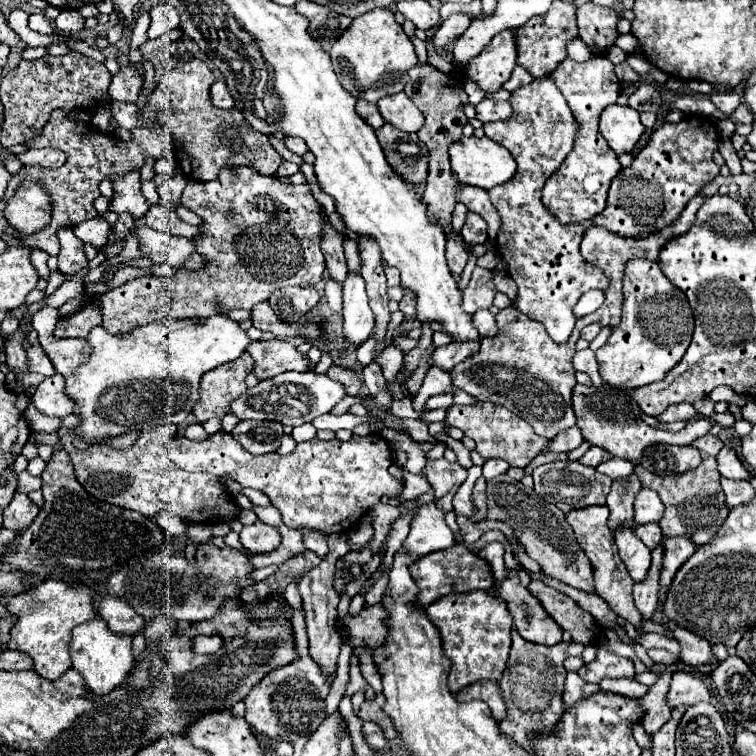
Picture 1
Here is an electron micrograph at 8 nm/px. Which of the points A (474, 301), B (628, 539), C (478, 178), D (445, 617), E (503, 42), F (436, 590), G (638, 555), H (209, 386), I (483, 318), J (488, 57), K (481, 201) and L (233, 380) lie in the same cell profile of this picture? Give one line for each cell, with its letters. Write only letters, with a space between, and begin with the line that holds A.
A
B G
C
D
E J
F
H L
I
K

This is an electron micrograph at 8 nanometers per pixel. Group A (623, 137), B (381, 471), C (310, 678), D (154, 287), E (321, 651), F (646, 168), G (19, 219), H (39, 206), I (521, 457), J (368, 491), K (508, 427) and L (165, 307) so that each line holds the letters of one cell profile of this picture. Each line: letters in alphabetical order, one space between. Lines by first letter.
A
B J
C
D L
E
F
G H
I K

